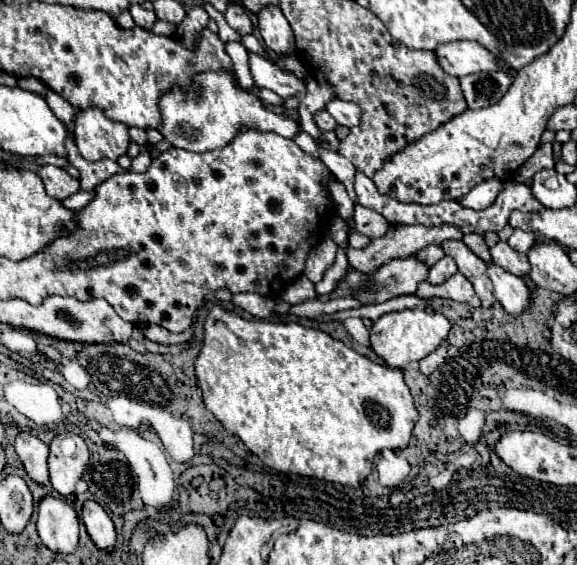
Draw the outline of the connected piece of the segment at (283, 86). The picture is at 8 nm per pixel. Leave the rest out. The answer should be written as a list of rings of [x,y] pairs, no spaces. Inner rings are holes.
[[[249,52],[249,70],[253,76],[255,88],[269,88],[281,98],[299,96],[305,90],[305,82],[299,80],[295,74],[275,68],[273,62],[253,52]]]

